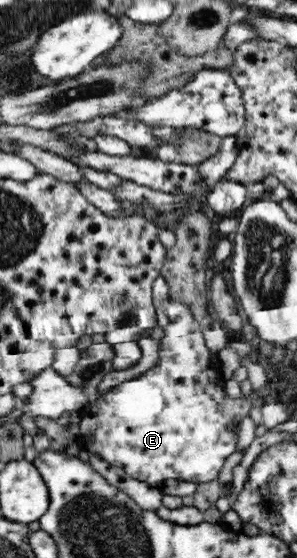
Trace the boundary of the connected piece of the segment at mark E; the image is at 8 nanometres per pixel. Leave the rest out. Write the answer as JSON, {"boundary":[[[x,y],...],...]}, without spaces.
{"boundary":[[[169,297],[165,299],[165,303],[162,303],[162,305],[153,304],[153,306],[154,313],[156,314],[156,323],[164,329],[164,337],[159,341],[159,361],[157,361],[157,365],[149,369],[141,378],[122,381],[116,386],[109,386],[95,401],[83,406],[77,411],[80,417],[75,427],[78,431],[78,442],[81,444],[82,449],[90,455],[95,455],[95,457],[99,457],[101,461],[107,461],[109,465],[123,469],[123,471],[133,477],[133,479],[145,481],[145,483],[154,487],[158,487],[159,484],[165,482],[166,479],[177,479],[184,483],[188,481],[194,481],[197,484],[207,483],[208,481],[218,479],[224,463],[235,449],[237,433],[228,431],[228,423],[231,420],[237,420],[237,422],[241,423],[243,416],[249,411],[249,397],[247,400],[233,400],[225,396],[223,383],[217,383],[219,373],[217,373],[215,359],[210,353],[210,350],[205,348],[199,322],[194,318],[194,315],[186,304],[175,301]]]}

